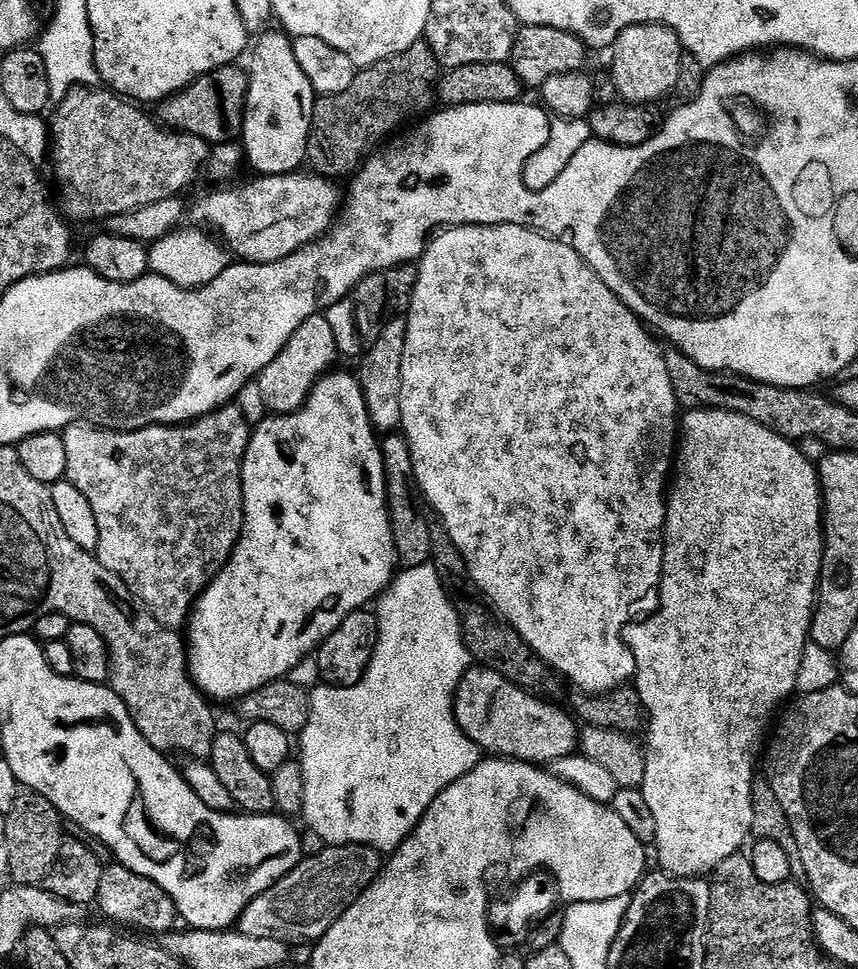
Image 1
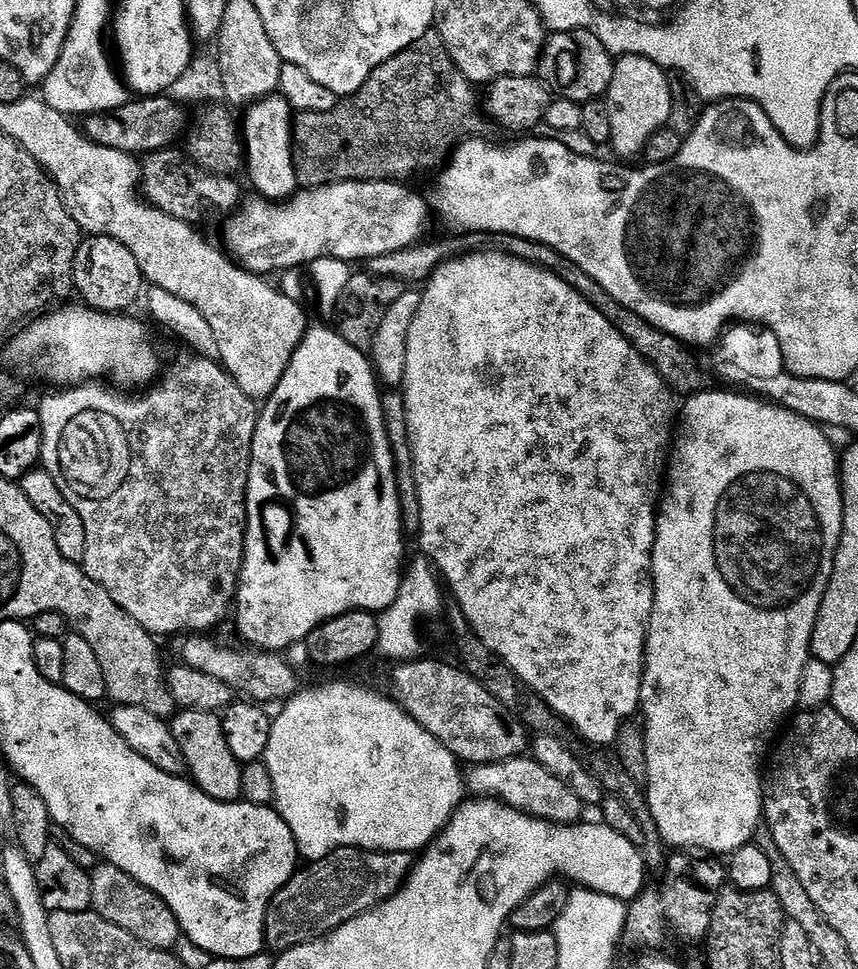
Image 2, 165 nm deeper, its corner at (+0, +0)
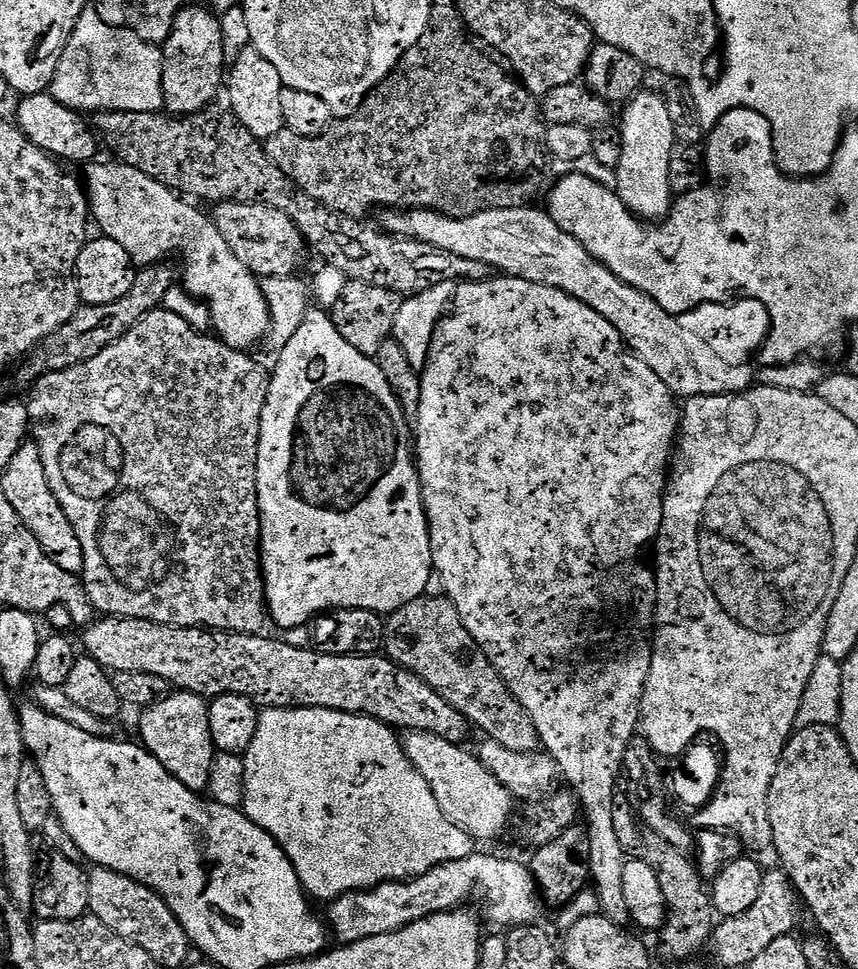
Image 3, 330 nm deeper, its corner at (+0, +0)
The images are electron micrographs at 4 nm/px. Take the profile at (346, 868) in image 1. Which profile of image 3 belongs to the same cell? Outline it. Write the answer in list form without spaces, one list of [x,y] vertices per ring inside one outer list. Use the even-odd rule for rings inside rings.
[[[473,854],[434,866],[426,874],[412,880],[389,880],[377,888],[365,888],[358,892],[347,892],[327,905],[330,932],[341,945],[353,944],[371,936],[397,932],[407,924],[439,912],[459,909],[476,891],[484,895],[488,903],[488,916],[496,924],[519,926],[535,925],[540,916],[542,901],[527,863],[503,860],[500,856]]]

